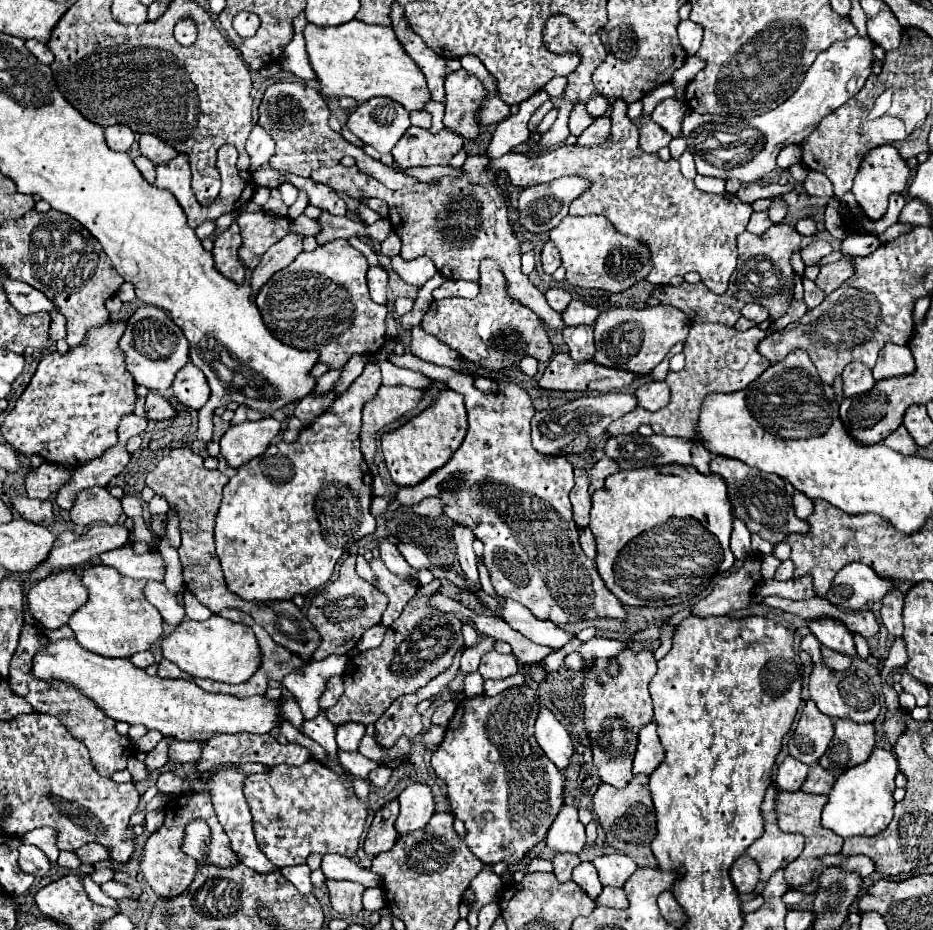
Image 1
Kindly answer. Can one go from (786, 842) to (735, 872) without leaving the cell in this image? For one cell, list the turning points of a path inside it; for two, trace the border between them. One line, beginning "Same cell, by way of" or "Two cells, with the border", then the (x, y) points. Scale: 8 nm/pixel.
Two cells, with the border (745, 854), (752, 857), (753, 860), (756, 860), (757, 864), (760, 866), (760, 882), (758, 883), (756, 890)

